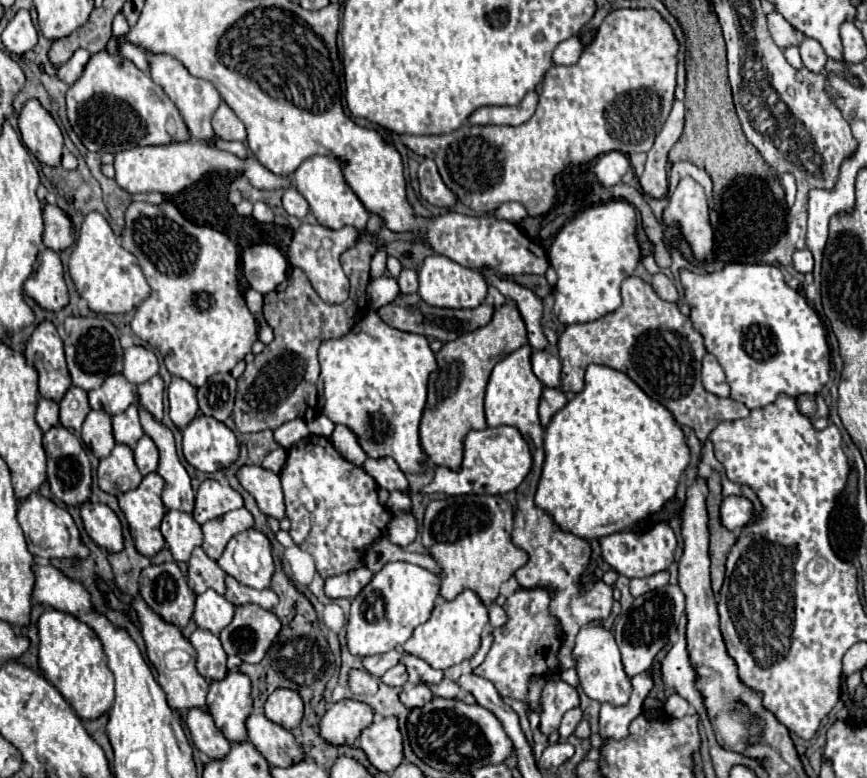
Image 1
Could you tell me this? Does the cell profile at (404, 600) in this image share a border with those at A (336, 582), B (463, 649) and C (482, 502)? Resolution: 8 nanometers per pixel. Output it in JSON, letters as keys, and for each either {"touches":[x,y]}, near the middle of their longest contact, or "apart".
{"A":{"touches":[363,588]},"B":{"touches":[421,623]},"C":{"touches":[439,587]}}

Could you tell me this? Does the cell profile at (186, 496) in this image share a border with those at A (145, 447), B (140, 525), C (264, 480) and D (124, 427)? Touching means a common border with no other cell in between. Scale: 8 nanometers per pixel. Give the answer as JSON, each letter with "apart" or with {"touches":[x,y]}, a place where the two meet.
{"A":{"touches":[157,449]},"B":{"touches":[162,490]},"C":"apart","D":{"touches":[139,420]}}

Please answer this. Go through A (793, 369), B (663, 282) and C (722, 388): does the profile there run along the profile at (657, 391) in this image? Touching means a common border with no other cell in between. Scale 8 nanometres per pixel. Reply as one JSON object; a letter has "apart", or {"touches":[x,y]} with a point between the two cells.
{"A":{"touches":[699,333]},"B":{"touches":[659,295]},"C":{"touches":[703,386]}}

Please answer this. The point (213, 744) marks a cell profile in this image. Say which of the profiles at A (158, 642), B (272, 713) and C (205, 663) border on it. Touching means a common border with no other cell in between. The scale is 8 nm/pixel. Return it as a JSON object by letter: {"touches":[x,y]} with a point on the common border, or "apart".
{"A":{"touches":[194,707]},"B":"apart","C":"apart"}

